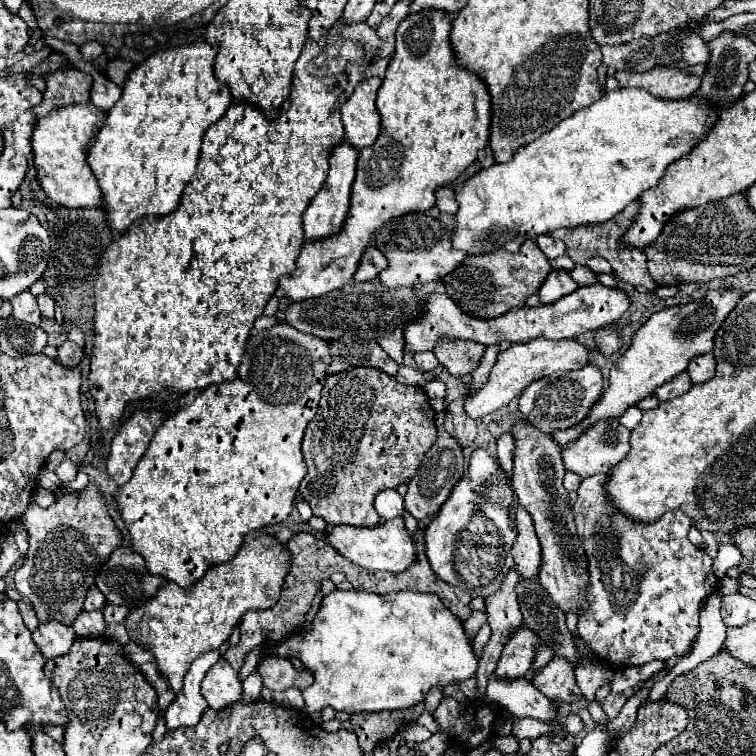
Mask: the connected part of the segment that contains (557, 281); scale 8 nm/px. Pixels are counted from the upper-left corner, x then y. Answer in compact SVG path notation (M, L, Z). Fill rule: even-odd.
M555 268L555 270L551 270L551 274L545 278L543 286L539 288L541 304L555 302L555 300L571 294L575 288L577 288L577 282L569 276L569 272Z

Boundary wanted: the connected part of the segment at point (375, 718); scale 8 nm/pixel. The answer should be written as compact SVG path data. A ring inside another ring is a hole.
M419 702L407 710L393 712L359 712L351 716L353 730L359 738L359 746L365 754L375 750L381 742L389 740L395 732L399 732L405 724L415 722L425 710L425 702Z

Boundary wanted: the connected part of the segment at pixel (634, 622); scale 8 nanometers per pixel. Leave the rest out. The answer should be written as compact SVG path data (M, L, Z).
M593 474L585 478L577 490L579 498L573 506L577 534L589 562L589 584L585 588L587 606L579 610L577 634L603 662L619 668L685 656L691 652L693 640L699 634L699 610L719 588L719 578L711 570L713 560L705 550L695 548L689 542L687 532L691 528L691 518L685 512L671 510L651 524L637 522L627 514L621 514L621 510L615 510L605 492L607 480L609 474Z

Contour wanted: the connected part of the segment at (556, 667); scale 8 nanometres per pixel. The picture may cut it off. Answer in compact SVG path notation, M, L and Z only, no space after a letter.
M555 656L545 668L533 674L533 686L547 698L559 698L559 702L575 702L581 698L581 690L575 684L575 674L567 658Z

